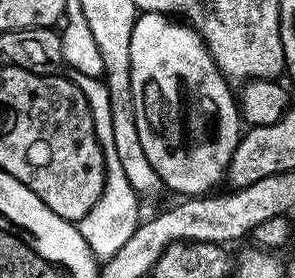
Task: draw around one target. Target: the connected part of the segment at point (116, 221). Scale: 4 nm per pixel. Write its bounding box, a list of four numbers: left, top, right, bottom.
[73,74,140,260]

